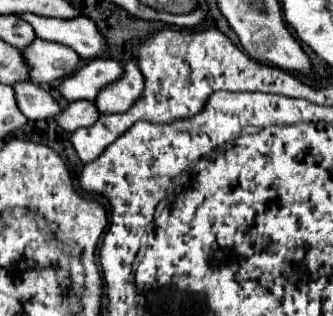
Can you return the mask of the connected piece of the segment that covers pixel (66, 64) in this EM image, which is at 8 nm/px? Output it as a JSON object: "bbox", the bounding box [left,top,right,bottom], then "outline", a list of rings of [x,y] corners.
{"bbox":[21,38,81,84],"outline":[[[39,38],[29,48],[23,48],[21,54],[25,56],[25,64],[29,64],[29,80],[35,84],[49,84],[69,76],[81,60],[77,52]]]}

